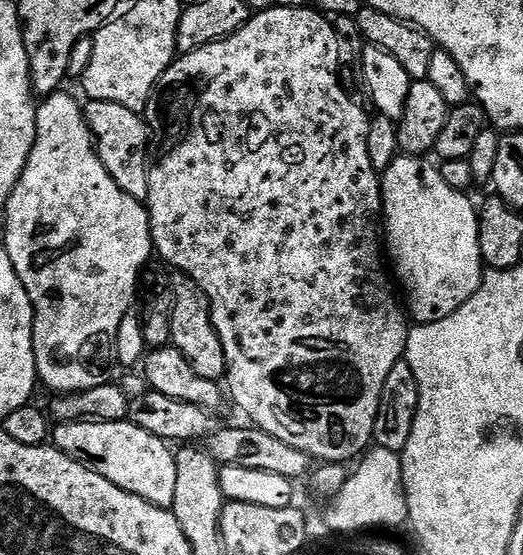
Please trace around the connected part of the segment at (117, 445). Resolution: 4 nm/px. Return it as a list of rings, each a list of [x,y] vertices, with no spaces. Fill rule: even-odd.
[[[80,419],[74,423],[57,423],[51,431],[51,443],[71,461],[79,461],[87,469],[107,477],[111,485],[119,485],[151,505],[172,508],[175,501],[175,465],[177,457],[174,448],[155,433],[139,429],[139,425],[128,421],[119,423],[92,423]]]

